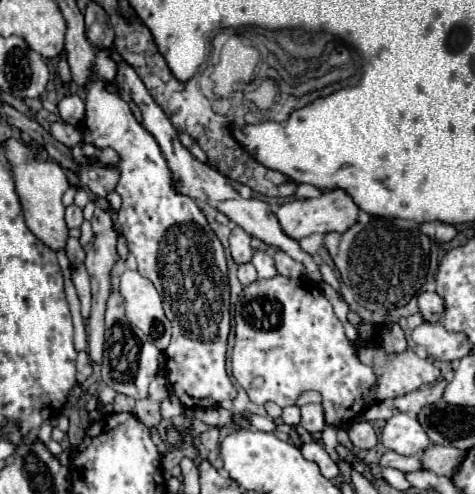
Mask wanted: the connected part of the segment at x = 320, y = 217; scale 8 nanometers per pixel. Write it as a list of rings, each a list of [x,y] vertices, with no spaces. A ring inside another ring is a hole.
[[[326,189],[316,199],[294,199],[294,201],[284,203],[276,211],[276,217],[286,235],[290,235],[292,239],[302,239],[312,233],[320,233],[320,235],[330,233],[330,231],[344,233],[352,225],[358,223],[358,213],[360,213],[358,205],[352,201],[352,197],[344,189]]]

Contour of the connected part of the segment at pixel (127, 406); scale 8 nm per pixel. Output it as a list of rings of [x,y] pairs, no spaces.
[[[116,395],[114,411],[128,411],[128,413],[132,413],[134,411],[134,399],[128,397],[128,395]]]

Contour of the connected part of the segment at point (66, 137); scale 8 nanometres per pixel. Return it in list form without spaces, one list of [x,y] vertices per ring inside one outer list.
[[[64,121],[54,123],[50,133],[52,133],[52,137],[54,137],[56,141],[64,143],[66,147],[74,147],[74,145],[78,145],[78,143],[82,141],[80,129],[78,129],[78,127],[74,127],[74,125],[68,125],[68,123],[64,123]]]

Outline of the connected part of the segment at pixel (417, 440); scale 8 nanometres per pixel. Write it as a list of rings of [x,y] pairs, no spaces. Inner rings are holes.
[[[400,411],[386,421],[382,429],[382,443],[400,455],[418,455],[432,445],[418,419]]]

